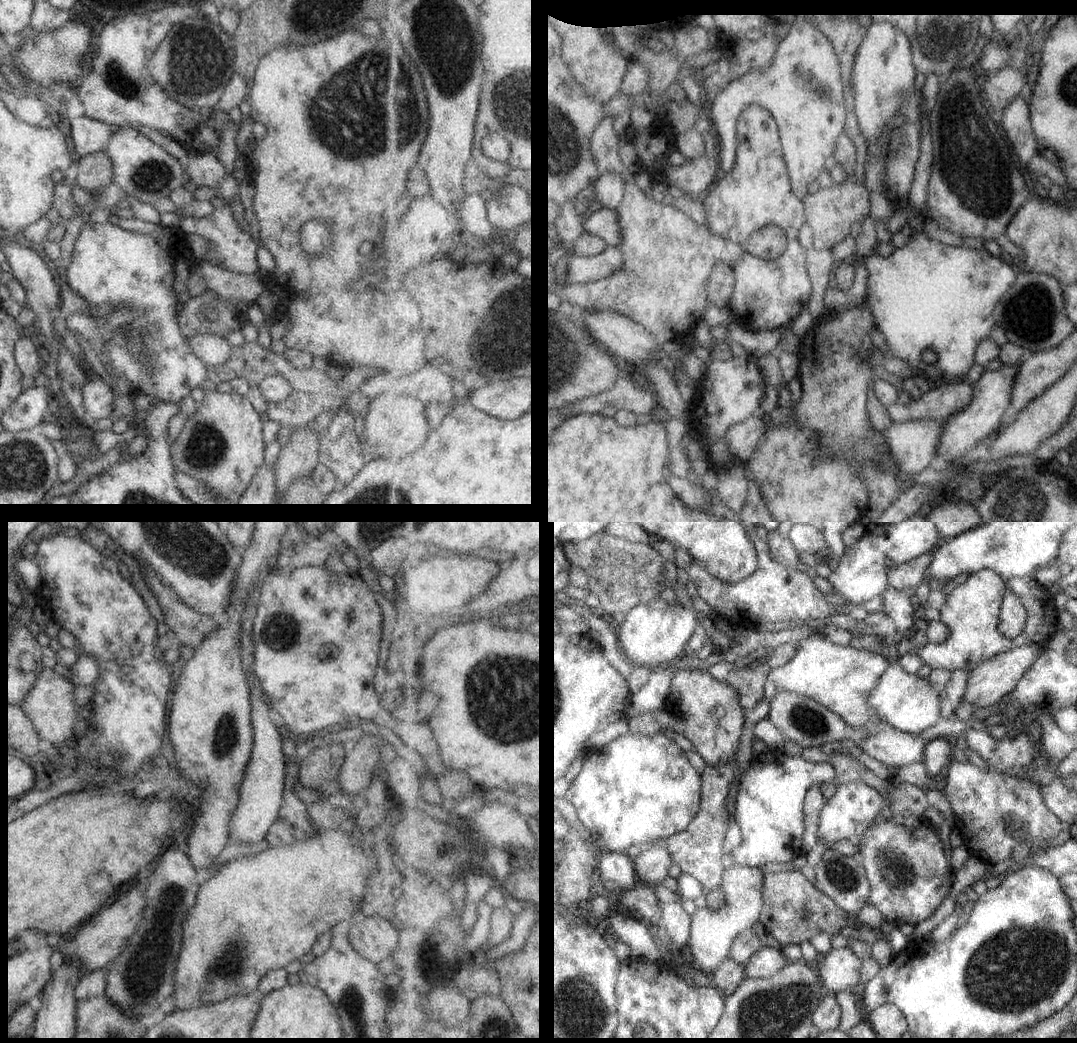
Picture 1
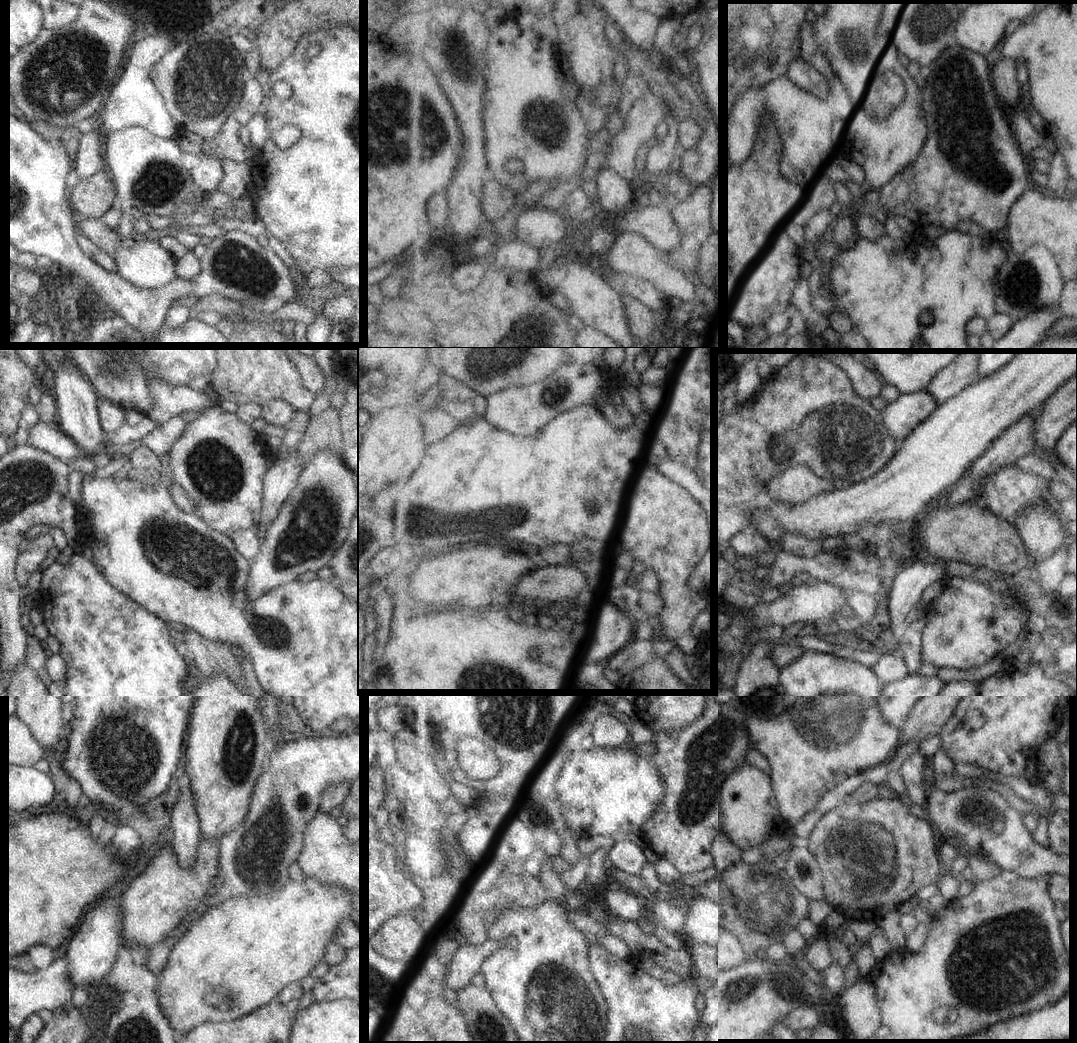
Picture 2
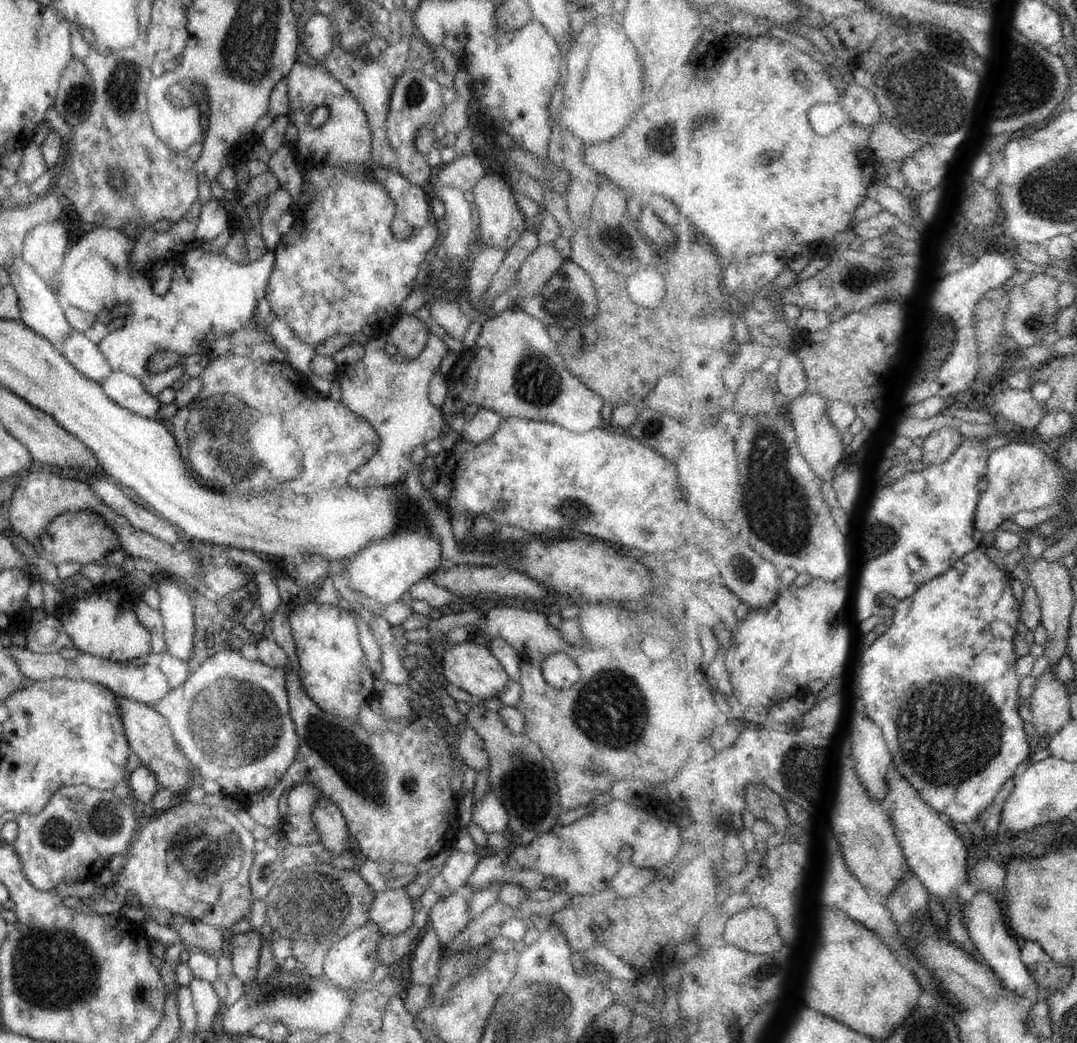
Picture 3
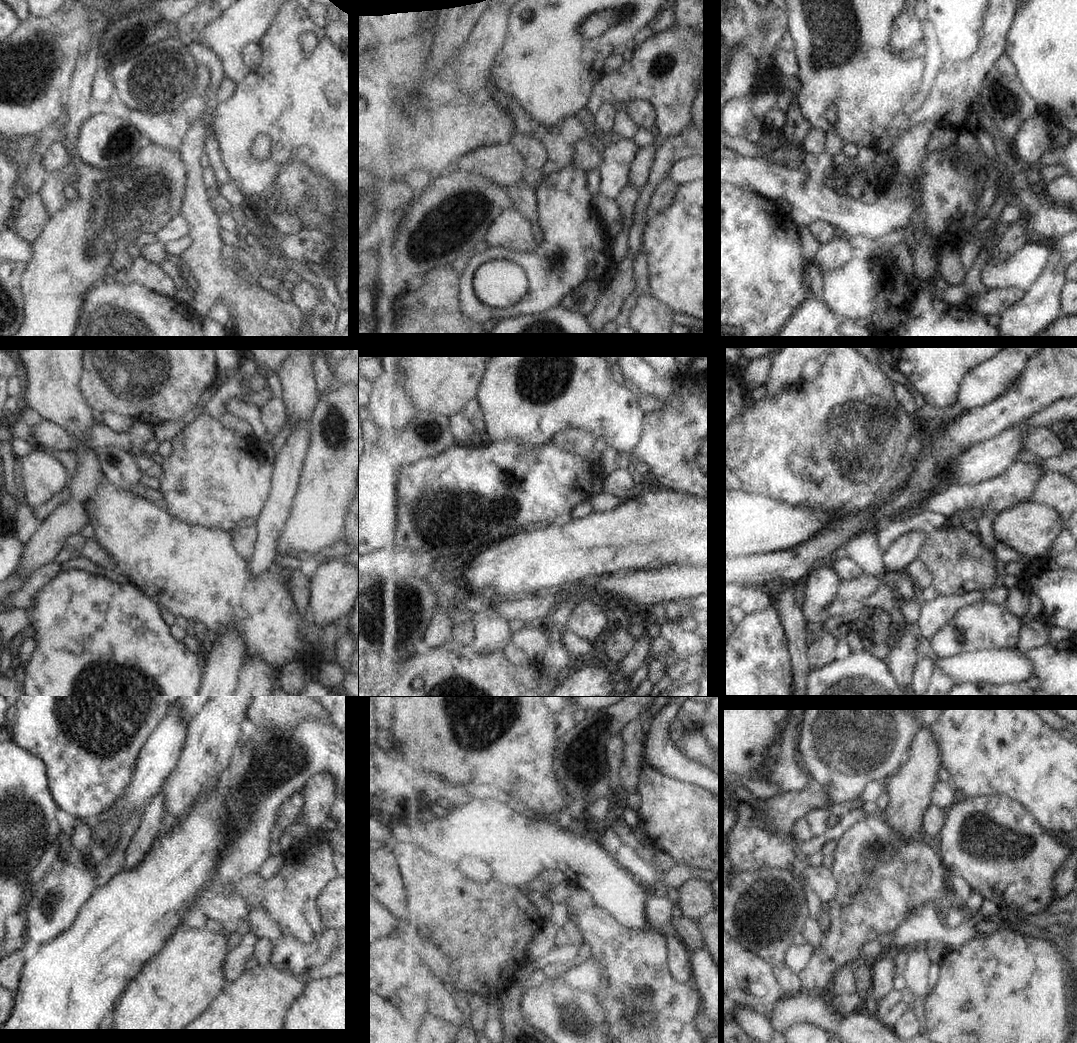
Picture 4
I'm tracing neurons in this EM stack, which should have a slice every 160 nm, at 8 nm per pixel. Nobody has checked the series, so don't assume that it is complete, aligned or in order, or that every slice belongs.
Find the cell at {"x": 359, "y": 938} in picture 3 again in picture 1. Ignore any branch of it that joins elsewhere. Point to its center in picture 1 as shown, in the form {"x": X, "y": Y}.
{"x": 769, "y": 961}

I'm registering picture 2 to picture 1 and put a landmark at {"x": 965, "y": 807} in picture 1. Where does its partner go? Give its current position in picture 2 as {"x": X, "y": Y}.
{"x": 935, "y": 806}

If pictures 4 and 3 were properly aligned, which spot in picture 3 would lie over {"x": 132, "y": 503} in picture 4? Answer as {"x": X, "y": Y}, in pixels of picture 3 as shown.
{"x": 914, "y": 495}

